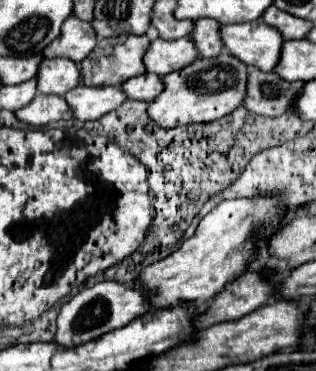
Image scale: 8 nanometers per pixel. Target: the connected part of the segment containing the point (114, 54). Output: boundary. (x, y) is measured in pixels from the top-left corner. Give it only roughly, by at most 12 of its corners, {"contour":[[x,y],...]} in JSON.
{"contour":[[148,35],[100,39],[84,85],[120,87],[146,73]]}

